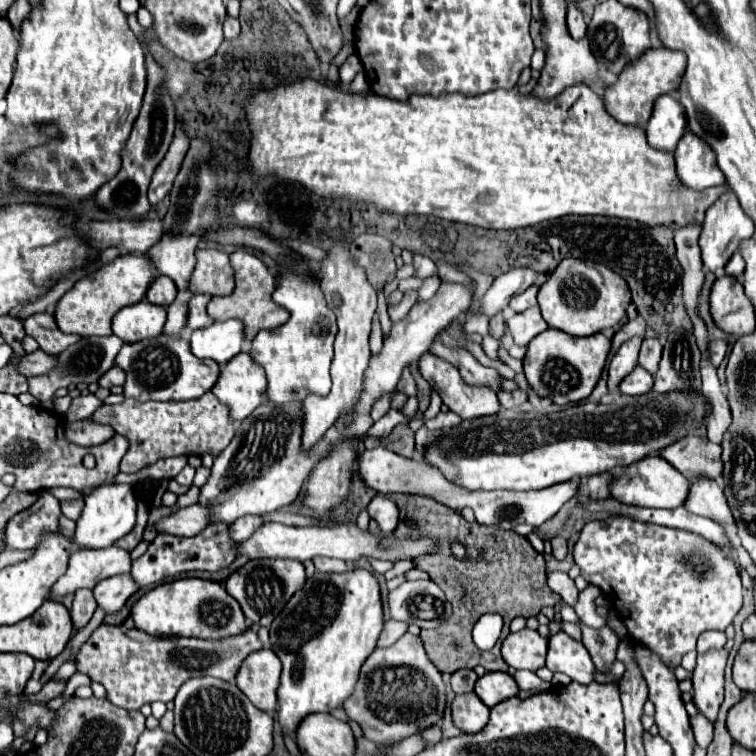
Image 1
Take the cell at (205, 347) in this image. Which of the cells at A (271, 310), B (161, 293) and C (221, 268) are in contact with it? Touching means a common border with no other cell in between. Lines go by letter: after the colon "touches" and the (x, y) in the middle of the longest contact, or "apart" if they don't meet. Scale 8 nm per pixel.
A: touches (240, 320)
B: apart
C: apart

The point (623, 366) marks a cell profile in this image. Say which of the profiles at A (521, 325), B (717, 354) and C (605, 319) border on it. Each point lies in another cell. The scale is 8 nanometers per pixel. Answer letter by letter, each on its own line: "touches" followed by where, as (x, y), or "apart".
A: apart
B: apart
C: apart

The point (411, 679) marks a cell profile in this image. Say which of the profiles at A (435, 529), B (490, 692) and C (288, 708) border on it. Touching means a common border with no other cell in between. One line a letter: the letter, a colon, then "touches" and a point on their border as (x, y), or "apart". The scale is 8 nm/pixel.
A: touches (428, 655)
B: apart
C: touches (358, 677)

